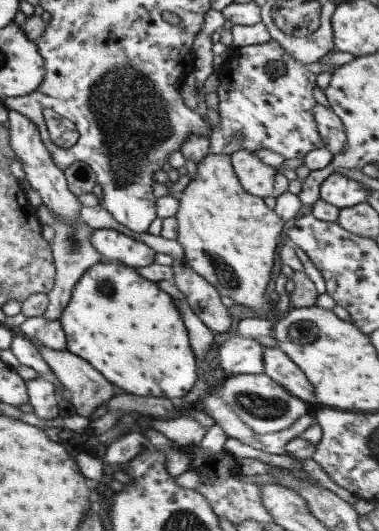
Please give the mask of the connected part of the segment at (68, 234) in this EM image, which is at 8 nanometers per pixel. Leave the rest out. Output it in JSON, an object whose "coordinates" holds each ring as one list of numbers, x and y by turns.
{"coordinates":[[43,204,37,208,35,214,41,225,49,225,54,230,50,249,55,267,55,276,53,279,53,286,45,293,47,297,47,306,44,313,41,315,44,319,54,321,55,319,59,319,64,306,69,302,72,288,78,279,80,279,80,276,91,265,98,263,98,261,104,258,92,247,89,240,91,229,81,221,81,218,75,219,73,223,63,223,61,219,57,219,51,211,48,211]]}

